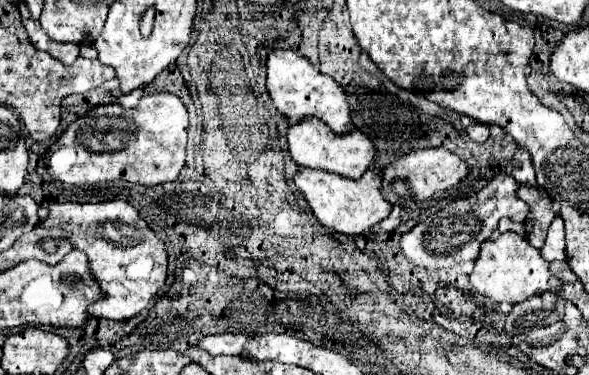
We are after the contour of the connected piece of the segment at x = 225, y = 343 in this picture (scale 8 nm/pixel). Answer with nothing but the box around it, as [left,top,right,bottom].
[199,333,250,356]

